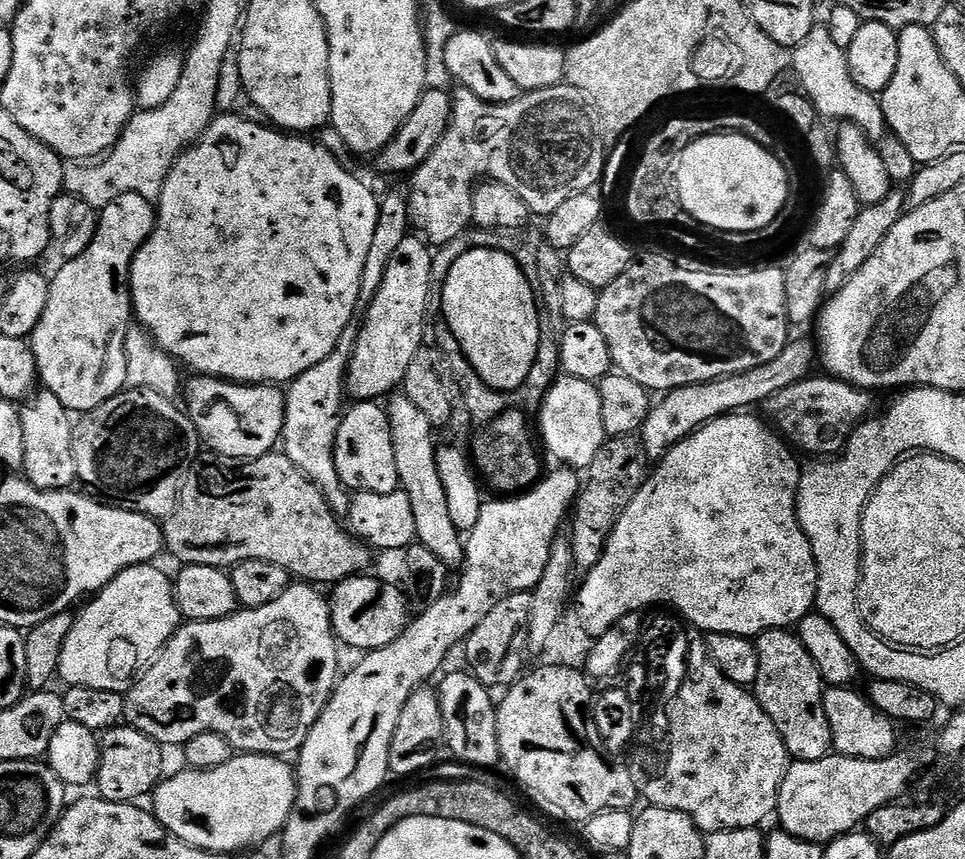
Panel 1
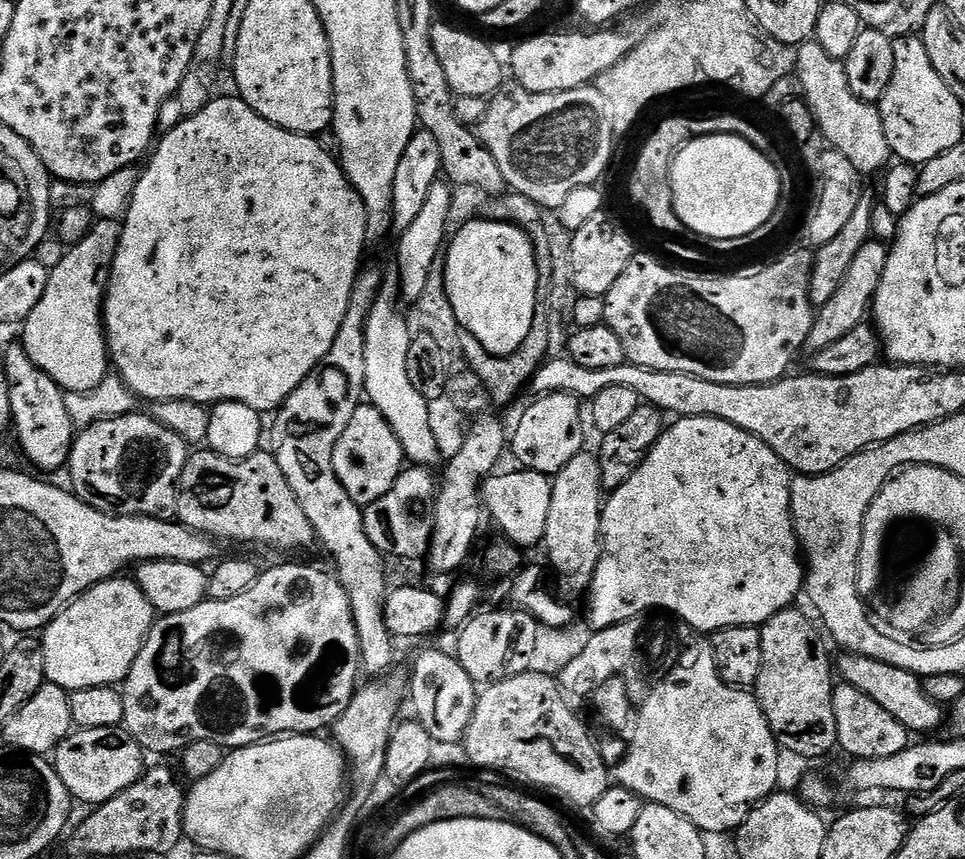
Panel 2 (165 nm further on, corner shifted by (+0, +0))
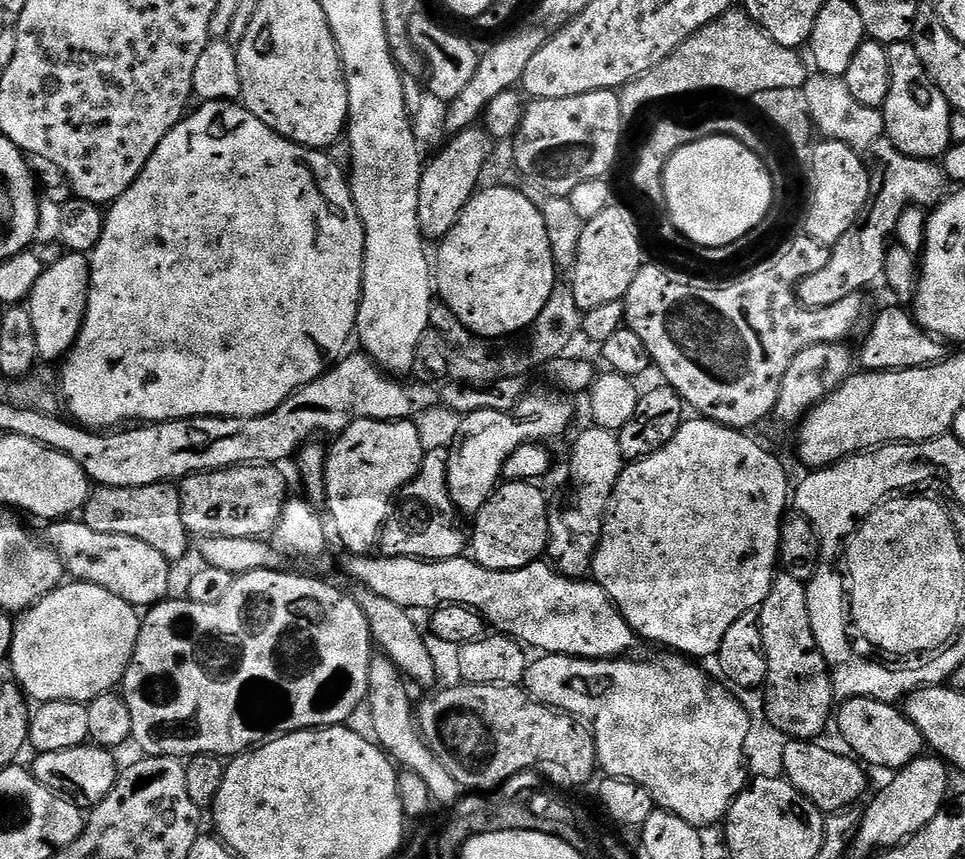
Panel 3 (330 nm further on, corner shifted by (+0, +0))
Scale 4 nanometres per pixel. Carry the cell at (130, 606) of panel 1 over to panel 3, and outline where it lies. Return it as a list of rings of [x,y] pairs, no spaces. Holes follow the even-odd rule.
[[[79,582],[65,583],[63,586],[54,589],[49,596],[43,596],[35,606],[28,609],[27,612],[23,613],[15,621],[10,655],[12,672],[16,675],[13,676],[15,683],[24,689],[25,696],[36,702],[43,702],[45,700],[73,700],[79,704],[87,704],[88,701],[98,698],[102,693],[113,691],[123,681],[126,670],[128,669],[128,663],[132,660],[134,646],[138,642],[138,634],[140,633],[141,619],[141,613],[137,609],[133,608],[132,605],[128,604],[118,594],[110,594],[110,590],[102,590],[102,586],[81,584]]]

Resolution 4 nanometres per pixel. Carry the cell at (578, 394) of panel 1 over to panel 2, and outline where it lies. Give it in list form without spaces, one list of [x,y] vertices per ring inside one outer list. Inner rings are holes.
[[[551,392],[549,396],[533,399],[533,404],[520,416],[516,433],[510,436],[510,452],[516,455],[521,469],[541,474],[555,474],[577,454],[585,451],[584,424],[580,421],[581,401],[565,392]]]

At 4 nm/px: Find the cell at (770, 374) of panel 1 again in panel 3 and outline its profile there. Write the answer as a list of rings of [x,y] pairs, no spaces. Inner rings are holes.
[[[900,306],[894,307],[896,308],[882,309],[877,314],[876,321],[869,326],[868,333],[860,344],[860,352],[858,348],[859,367],[865,372],[893,372],[914,370],[943,360],[946,355],[945,341],[920,327],[911,311]]]

